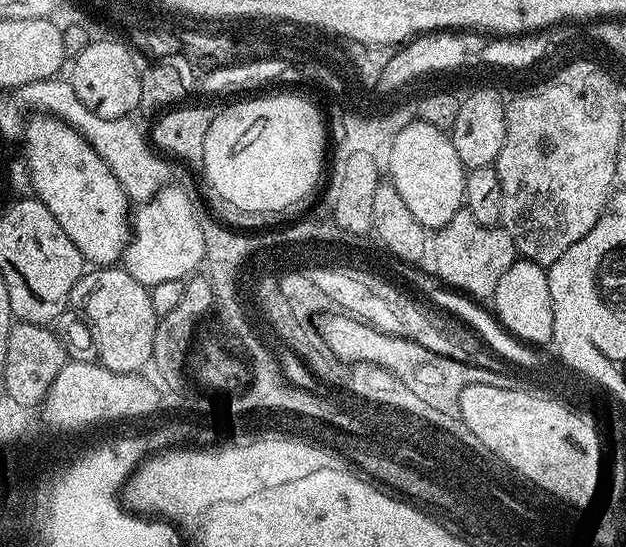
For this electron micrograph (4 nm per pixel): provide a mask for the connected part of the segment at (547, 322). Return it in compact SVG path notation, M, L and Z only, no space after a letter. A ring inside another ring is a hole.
M517 259L510 271L498 279L498 287L492 293L491 304L496 304L494 316L512 336L533 347L548 345L554 331L554 307L550 299L550 283L547 268L533 261Z

